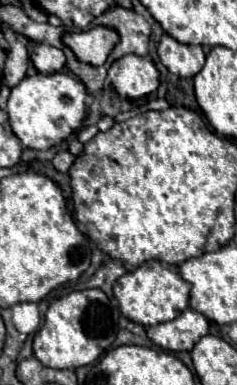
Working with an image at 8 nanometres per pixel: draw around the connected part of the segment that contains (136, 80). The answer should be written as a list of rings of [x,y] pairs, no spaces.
[[[127,54],[109,68],[109,80],[121,98],[141,98],[159,88],[159,72],[149,58]]]

